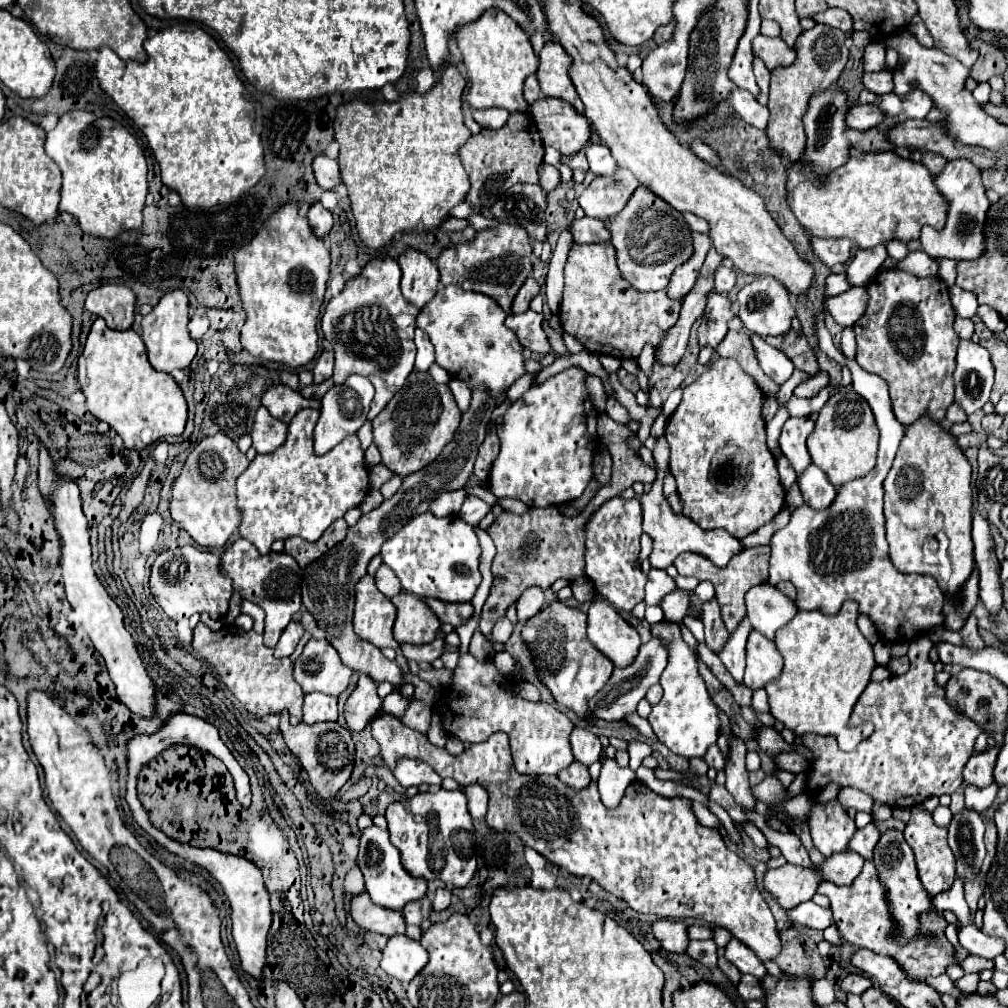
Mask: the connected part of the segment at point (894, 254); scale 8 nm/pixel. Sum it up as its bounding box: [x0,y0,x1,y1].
[887,241,909,261]

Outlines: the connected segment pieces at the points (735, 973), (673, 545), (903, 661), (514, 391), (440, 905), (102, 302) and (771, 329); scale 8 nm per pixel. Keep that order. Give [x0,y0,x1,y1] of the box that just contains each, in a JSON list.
[[719,957,741,985],[641,436,743,569],[887,657,909,675],[508,374,534,403],[433,889,451,911],[85,285,135,331],[737,277,795,337]]

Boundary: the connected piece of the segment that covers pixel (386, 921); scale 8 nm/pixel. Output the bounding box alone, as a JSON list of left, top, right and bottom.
[351,893,405,937]

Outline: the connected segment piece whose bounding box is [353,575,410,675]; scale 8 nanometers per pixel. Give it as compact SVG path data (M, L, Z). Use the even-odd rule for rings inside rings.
M365 575L355 585L355 633L377 645L377 647L391 647L395 649L400 662L396 662L403 671L403 674L410 671L406 658L402 654L401 645L393 639L391 629L393 621L397 617L395 605L377 589L375 579L371 575Z

